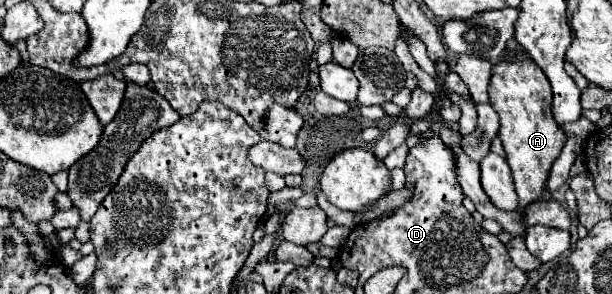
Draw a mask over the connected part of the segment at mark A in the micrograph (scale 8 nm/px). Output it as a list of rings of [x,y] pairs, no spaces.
[[[519,49],[513,55],[505,53],[503,61],[493,65],[489,97],[491,107],[501,119],[499,139],[503,141],[503,149],[507,153],[507,163],[513,173],[519,205],[525,207],[543,197],[551,163],[557,159],[567,139],[551,115],[551,85],[541,67],[531,61],[523,49]]]

